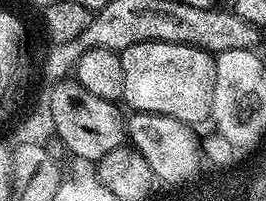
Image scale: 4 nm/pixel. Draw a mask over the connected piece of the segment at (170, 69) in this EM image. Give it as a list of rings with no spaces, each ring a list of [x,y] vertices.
[[[143,42],[119,51],[123,101],[141,114],[161,114],[189,124],[207,123],[212,116],[216,60],[206,50],[173,42]]]

